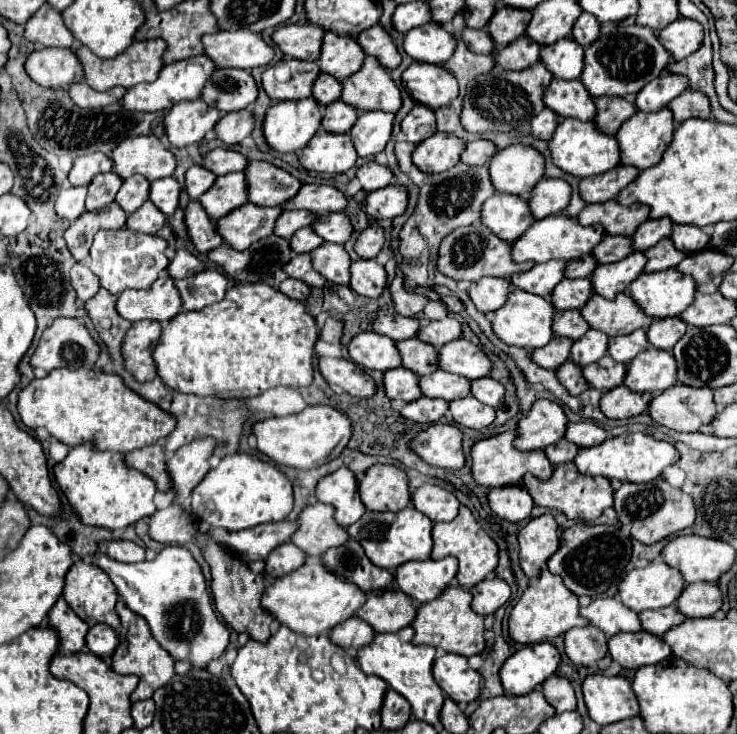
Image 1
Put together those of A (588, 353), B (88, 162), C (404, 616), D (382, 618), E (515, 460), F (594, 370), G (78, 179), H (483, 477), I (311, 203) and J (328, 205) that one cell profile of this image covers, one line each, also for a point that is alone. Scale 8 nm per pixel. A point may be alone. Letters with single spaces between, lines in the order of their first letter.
A
B G
C D
E H
F
I J

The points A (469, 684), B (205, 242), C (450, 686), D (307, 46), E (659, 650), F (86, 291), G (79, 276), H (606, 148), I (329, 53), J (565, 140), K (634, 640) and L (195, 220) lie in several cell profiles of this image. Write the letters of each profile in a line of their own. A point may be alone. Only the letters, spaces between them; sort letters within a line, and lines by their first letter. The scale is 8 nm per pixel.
A C
B L
D
E K
F G
H J
I

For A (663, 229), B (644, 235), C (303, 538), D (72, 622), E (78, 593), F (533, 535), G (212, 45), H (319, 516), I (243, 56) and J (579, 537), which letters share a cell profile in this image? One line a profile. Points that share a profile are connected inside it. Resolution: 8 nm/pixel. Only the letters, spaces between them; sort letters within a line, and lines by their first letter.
A B
C H
D
E
F
G I
J

